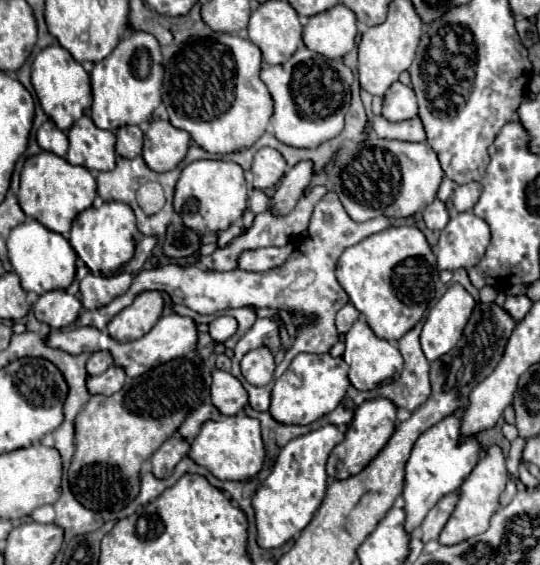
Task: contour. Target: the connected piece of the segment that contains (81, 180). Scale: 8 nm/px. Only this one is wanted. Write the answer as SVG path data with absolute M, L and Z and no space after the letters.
M41 151L25 161L25 167L21 171L21 187L17 193L19 205L25 211L25 215L37 219L47 229L67 235L71 229L73 219L93 205L93 199L97 195L97 179L87 167L77 167L67 163L67 159Z

